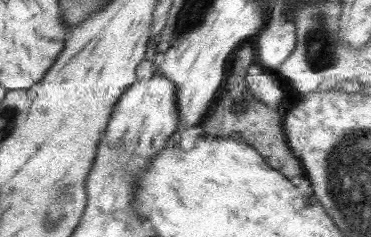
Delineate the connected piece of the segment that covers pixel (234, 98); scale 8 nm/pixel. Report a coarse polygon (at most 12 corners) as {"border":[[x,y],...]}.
{"border":[[235,50],[201,135],[256,149],[284,178],[303,174],[280,116],[246,90],[254,50]]}

